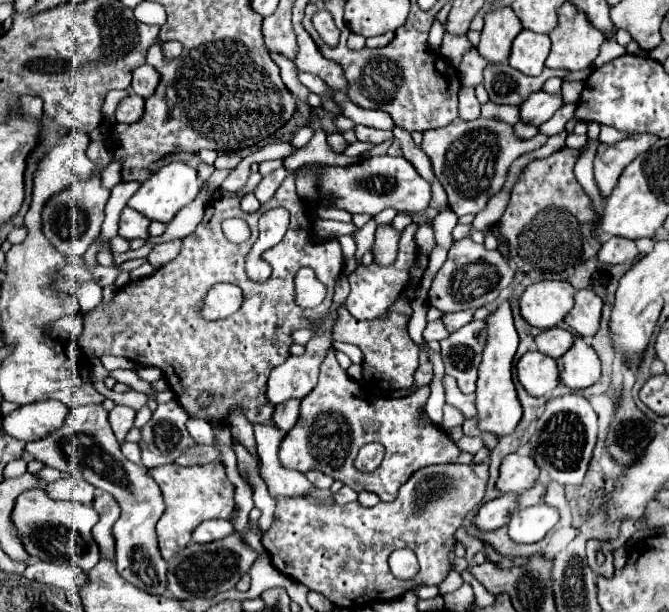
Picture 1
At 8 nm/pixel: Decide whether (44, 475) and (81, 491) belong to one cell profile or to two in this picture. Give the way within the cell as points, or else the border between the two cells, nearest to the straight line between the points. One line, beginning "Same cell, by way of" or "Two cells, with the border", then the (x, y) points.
Two cells, with the border (44, 485), (48, 483), (53, 483), (54, 481), (61, 479), (62, 477), (69, 477), (69, 474)

